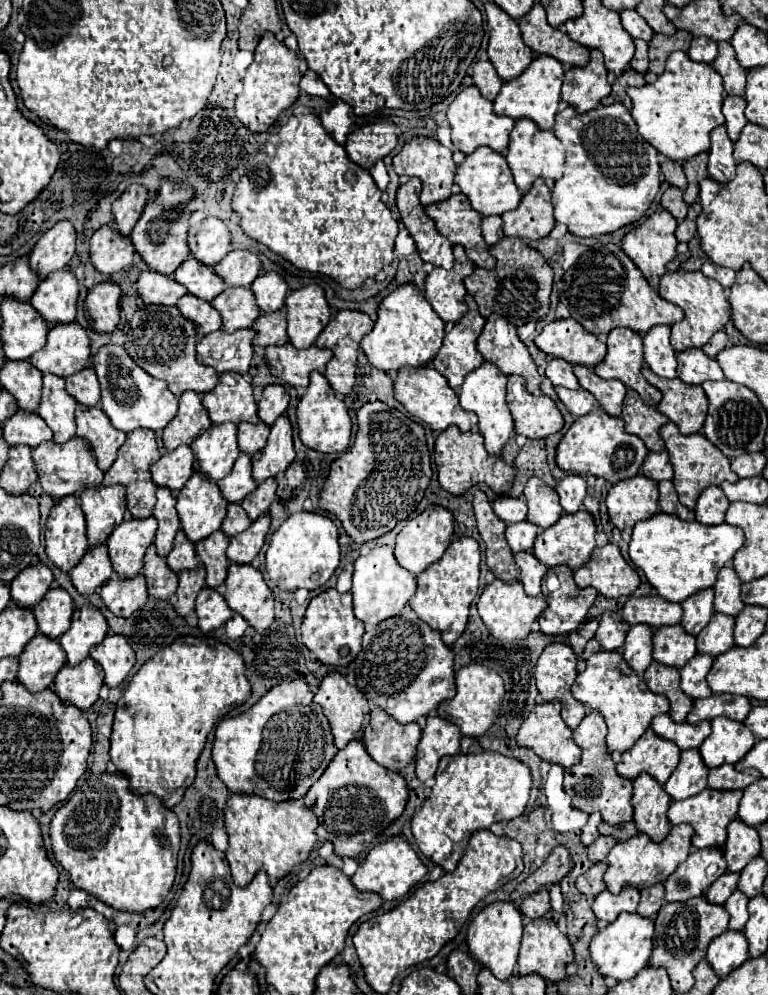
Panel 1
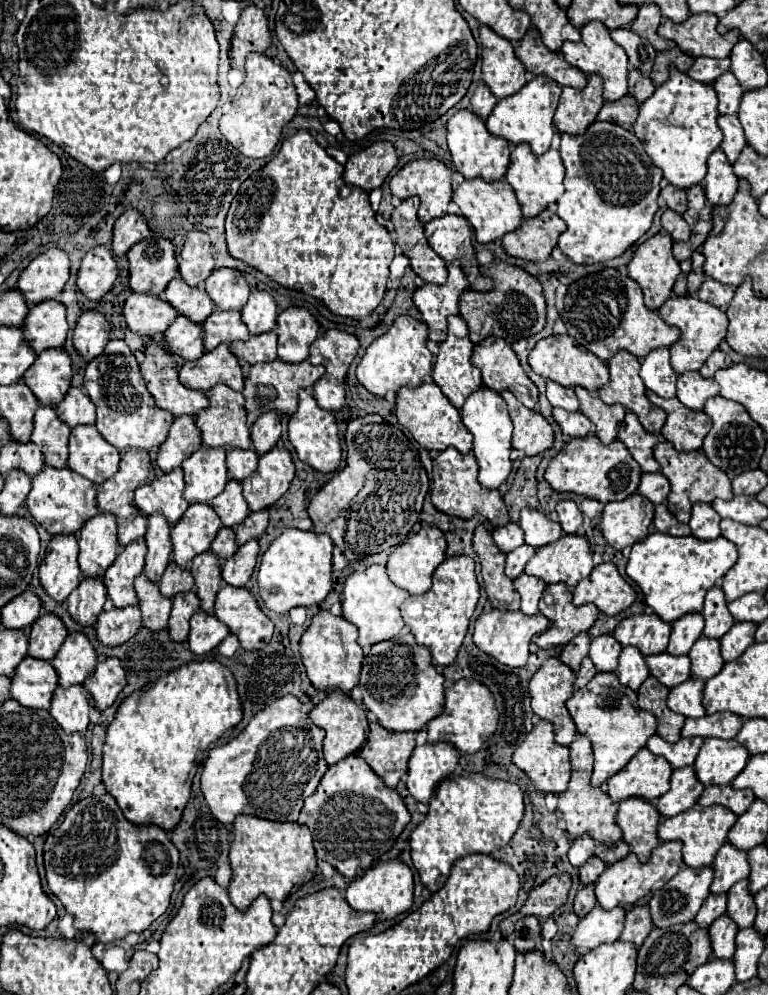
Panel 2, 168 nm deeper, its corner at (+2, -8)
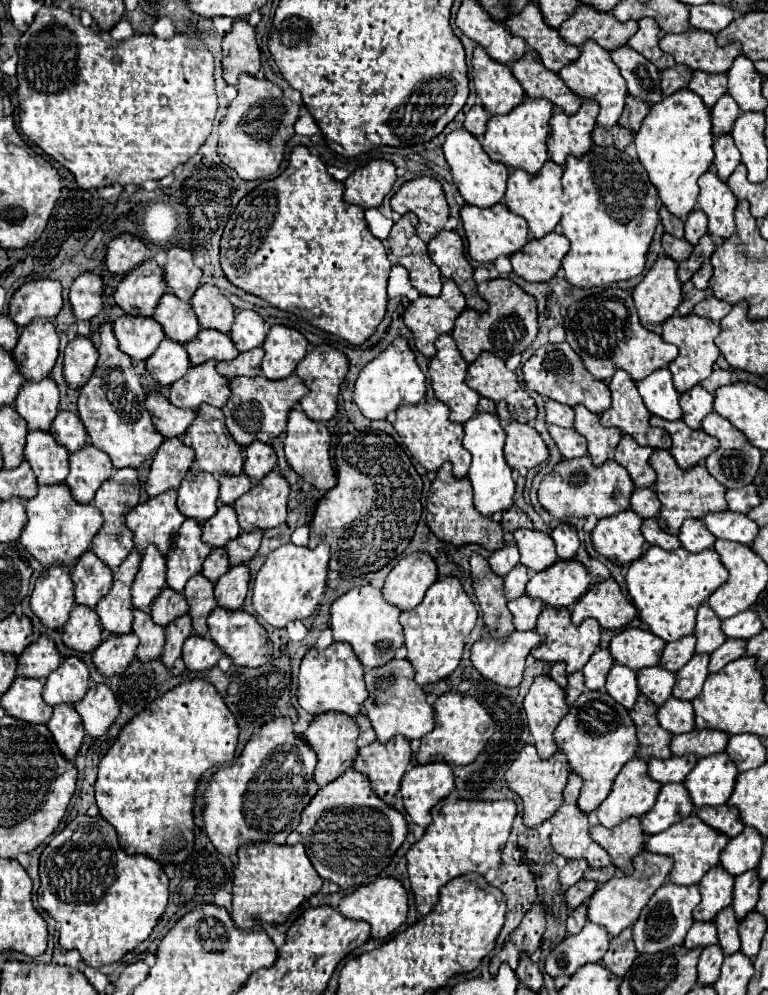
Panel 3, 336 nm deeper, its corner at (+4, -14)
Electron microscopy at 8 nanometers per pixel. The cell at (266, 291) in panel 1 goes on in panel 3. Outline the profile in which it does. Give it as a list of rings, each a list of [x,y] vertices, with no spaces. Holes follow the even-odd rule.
[[[240,310],[230,330],[230,338],[240,352],[246,352],[246,350],[260,346],[266,338],[266,332],[268,332],[268,326],[258,312]]]

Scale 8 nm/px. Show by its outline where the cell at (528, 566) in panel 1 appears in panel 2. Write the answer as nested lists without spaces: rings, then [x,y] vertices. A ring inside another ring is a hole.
[[[522,574],[520,578],[514,580],[514,590],[522,598],[520,610],[526,616],[534,616],[538,612],[538,600],[540,600],[544,588],[546,588],[546,584],[542,580],[538,580],[534,576],[528,576],[528,574]]]

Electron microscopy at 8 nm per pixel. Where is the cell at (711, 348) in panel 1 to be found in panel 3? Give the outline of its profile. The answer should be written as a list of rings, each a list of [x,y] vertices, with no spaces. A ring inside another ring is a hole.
[[[716,368],[706,380],[702,380],[700,384],[710,392],[710,394],[714,394],[716,392],[716,388],[720,388],[720,386],[724,386],[724,384],[728,384],[730,382],[730,372],[728,370],[722,370],[722,368]]]

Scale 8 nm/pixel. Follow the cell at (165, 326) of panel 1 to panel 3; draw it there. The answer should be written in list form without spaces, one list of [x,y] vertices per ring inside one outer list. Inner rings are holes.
[[[150,392],[146,398],[146,408],[162,436],[182,436],[186,428],[196,420],[196,410],[174,406],[162,392]]]

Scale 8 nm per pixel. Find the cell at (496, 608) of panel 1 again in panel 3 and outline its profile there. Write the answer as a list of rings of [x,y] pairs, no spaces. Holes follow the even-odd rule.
[[[514,630],[508,638],[484,636],[474,642],[470,660],[484,678],[512,688],[522,682],[524,660],[536,644],[540,644],[540,634],[536,630]]]

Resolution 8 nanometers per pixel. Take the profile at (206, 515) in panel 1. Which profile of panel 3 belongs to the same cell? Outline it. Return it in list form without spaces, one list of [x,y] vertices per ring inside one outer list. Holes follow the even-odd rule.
[[[186,518],[178,530],[174,548],[166,556],[166,580],[176,592],[182,592],[186,582],[202,572],[202,564],[208,558],[212,546],[202,542],[202,524],[198,520]]]

